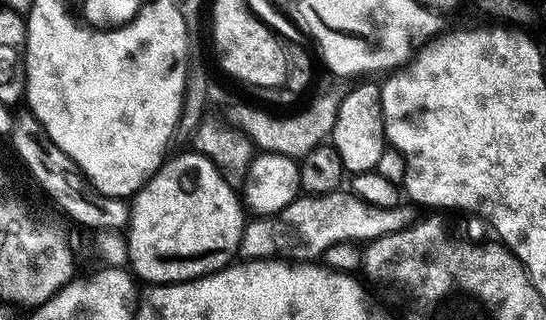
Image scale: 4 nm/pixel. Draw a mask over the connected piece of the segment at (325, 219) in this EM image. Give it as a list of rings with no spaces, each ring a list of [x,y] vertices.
[[[348,191],[299,195],[290,205],[283,207],[283,211],[272,213],[270,217],[254,216],[245,226],[239,253],[250,261],[288,259],[309,263],[324,255],[327,247],[335,243],[368,243],[383,235],[403,231],[414,224],[413,212],[414,206],[409,203],[384,209],[363,203],[363,199]]]

